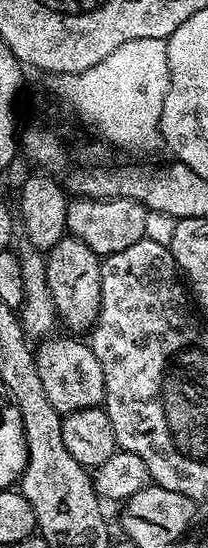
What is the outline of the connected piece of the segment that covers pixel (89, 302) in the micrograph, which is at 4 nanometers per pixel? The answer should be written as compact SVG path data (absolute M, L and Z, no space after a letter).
M68 234L48 249L45 256L47 286L51 290L58 321L66 324L70 333L88 333L97 320L101 305L101 262L102 257L97 256L91 246L84 245L79 238Z

